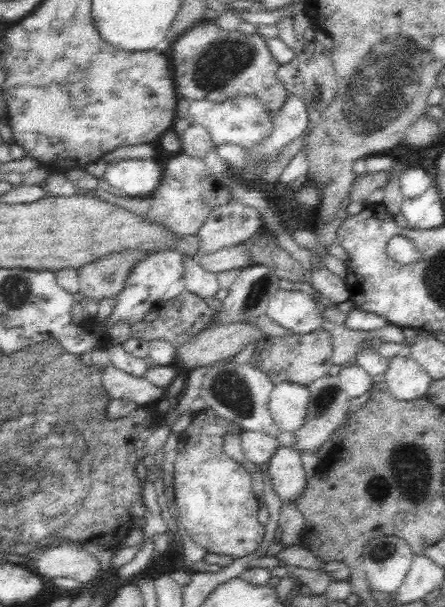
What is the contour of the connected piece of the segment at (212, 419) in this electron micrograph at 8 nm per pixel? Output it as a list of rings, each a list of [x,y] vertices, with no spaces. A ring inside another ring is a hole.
[[[214,409],[197,412],[189,427],[178,435],[173,483],[178,517],[187,534],[208,552],[231,558],[255,551],[264,533],[257,520],[260,507],[253,491],[253,475],[222,450],[223,436],[233,430],[243,433],[238,423],[219,417]]]

